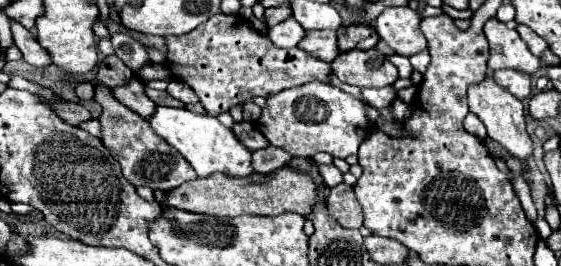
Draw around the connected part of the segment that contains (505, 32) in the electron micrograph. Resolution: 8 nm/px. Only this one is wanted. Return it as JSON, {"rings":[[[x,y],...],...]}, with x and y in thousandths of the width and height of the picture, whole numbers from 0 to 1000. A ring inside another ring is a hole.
{"rings":[[[873,68],[863,90],[863,128],[873,158],[870,256],[873,263],[913,256],[948,286],[963,263],[963,226],[941,188],[938,158],[909,98],[913,90],[891,83],[888,68]]]}

